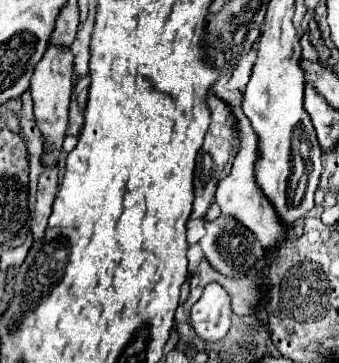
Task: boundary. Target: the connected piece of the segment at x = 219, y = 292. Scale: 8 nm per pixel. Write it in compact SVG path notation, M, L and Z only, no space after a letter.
M211 282L205 286L201 298L191 306L189 322L193 332L205 342L219 342L231 326L231 296L229 292Z

